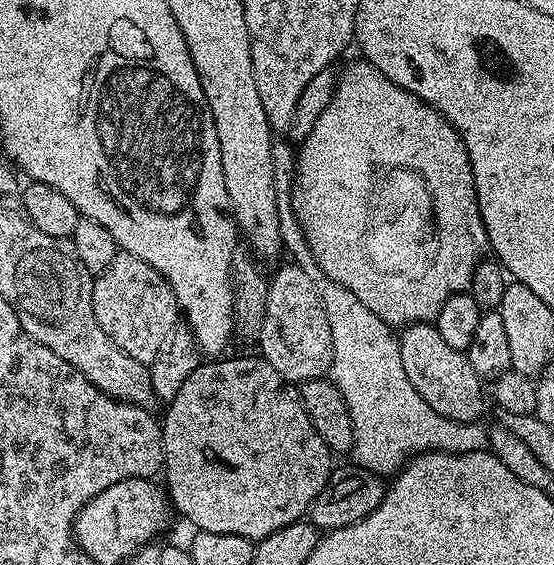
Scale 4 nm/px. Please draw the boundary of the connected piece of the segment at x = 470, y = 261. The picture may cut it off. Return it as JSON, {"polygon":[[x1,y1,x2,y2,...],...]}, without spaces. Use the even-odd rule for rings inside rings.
{"polygon":[[358,62,349,64,343,75,341,71,334,97,329,101,325,113,317,117,317,125,313,125,307,138,302,140,300,147,303,148,298,148,291,184,291,207,325,277,337,281,337,285,345,285,349,293,359,298,361,305,377,313,377,317,381,317,381,321,388,323,392,329,409,327,412,323,434,324,437,313,441,313,441,305,445,305,449,297,464,294,470,288,475,267,483,262,489,251,471,162,463,138,440,111,421,101,412,91,401,89,401,85,389,81,389,77,385,77,385,73,371,63],[378,167,415,171,424,179,431,194,433,223,437,229,439,226,439,248,435,251,431,268,424,273,420,283,406,283,409,281,404,276,375,270,367,255,367,218,371,215,371,190,375,187,375,170]]}

